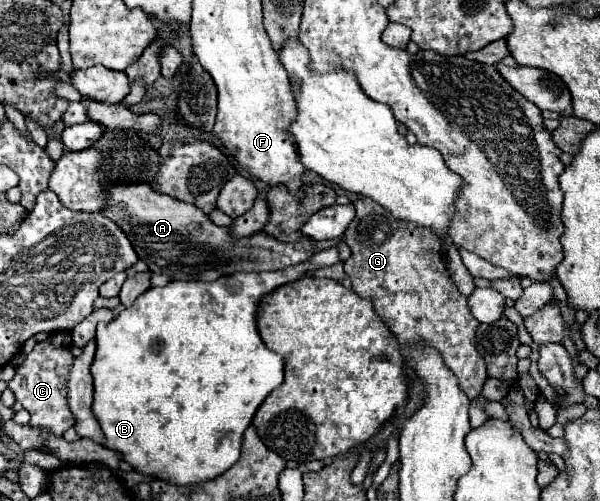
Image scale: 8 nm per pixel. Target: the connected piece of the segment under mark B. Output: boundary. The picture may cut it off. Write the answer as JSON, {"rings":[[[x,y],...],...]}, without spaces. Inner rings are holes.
{"rings":[[[328,247],[324,251],[318,251],[310,261],[302,265],[294,265],[282,271],[274,273],[238,273],[238,275],[226,275],[220,277],[218,281],[172,281],[166,287],[152,287],[146,293],[142,293],[128,309],[124,309],[118,317],[114,317],[112,323],[98,323],[96,331],[96,355],[92,361],[92,377],[94,377],[94,403],[92,403],[92,413],[100,423],[100,429],[104,433],[104,447],[116,451],[122,455],[126,463],[130,463],[138,473],[150,475],[174,485],[192,485],[192,483],[204,483],[210,481],[222,471],[230,469],[238,457],[240,457],[240,443],[246,427],[252,423],[252,417],[260,403],[266,399],[270,391],[282,385],[284,381],[284,359],[278,353],[272,353],[260,339],[258,329],[256,329],[256,309],[258,309],[258,299],[262,295],[268,295],[272,289],[286,285],[290,281],[296,281],[310,271],[330,267],[340,261],[338,249]]]}

